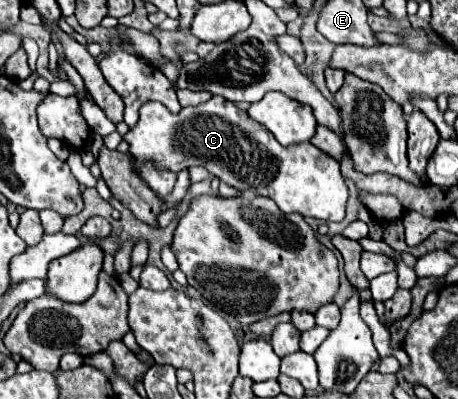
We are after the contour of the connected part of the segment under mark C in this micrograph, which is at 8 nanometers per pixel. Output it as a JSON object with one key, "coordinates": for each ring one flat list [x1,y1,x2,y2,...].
{"coordinates":[[211,97,203,105,185,107,177,115,169,113,161,103,145,103,139,123,123,139,129,141,129,153,139,163,151,159,175,173,183,167,203,165,211,175,239,191,255,191,273,199,283,213,297,211,303,217,321,221,343,221,345,217,349,189,333,157,321,153,311,143,283,147,247,111,223,97]]}

